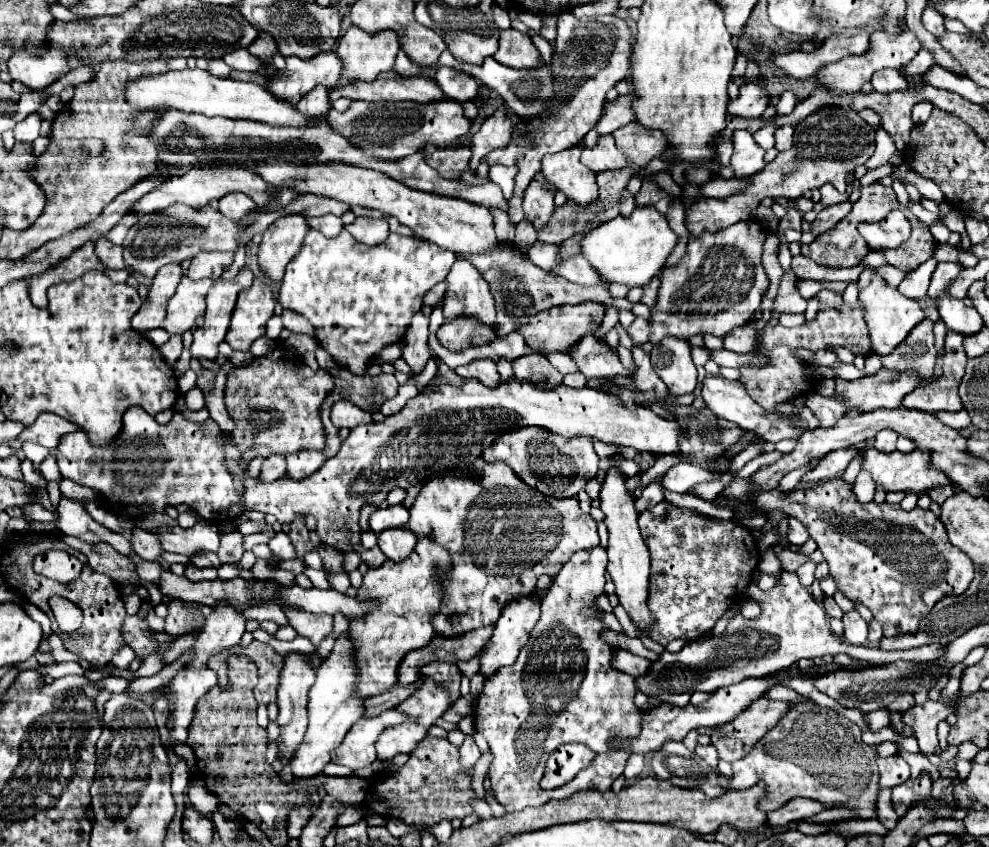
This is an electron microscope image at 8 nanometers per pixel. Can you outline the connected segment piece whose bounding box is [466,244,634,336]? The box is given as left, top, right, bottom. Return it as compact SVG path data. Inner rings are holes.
M502 244L500 250L492 252L492 254L484 254L484 256L476 256L476 254L466 254L466 258L482 272L482 276L488 280L492 294L496 298L496 334L498 336L506 336L514 330L518 330L520 326L526 324L528 316L538 314L540 310L552 308L552 306L562 306L562 304L580 304L586 300L592 302L600 302L606 306L616 306L616 308L626 308L632 310L632 302L628 298L614 298L608 288L602 286L578 286L572 284L560 276L550 276L546 270L534 266L530 260L522 258L522 254L512 246L512 244Z

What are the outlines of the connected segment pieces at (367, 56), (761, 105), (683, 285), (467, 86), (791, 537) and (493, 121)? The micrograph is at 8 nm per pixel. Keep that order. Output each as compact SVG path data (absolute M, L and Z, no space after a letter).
M350 26L340 38L336 54L344 60L344 70L338 84L352 80L374 80L380 72L392 70L400 42L396 32L376 32L376 36Z
M744 84L740 88L740 96L728 104L728 114L742 116L742 118L760 118L770 102L766 90L760 84Z
M740 220L740 224L722 228L720 232L704 232L704 236L690 236L688 238L688 250L686 256L674 266L664 268L660 272L660 292L658 292L658 304L652 308L654 318L652 324L652 336L650 342L658 344L666 336L676 338L690 338L700 332L710 332L716 336L724 336L732 328L738 328L752 320L752 314L760 306L760 298L768 288L768 278L762 268L762 246L768 236L768 228L760 220Z
M440 68L436 74L436 82L448 98L454 98L458 102L468 102L478 96L478 82L464 72L452 68Z
M790 518L786 540L790 544L804 544L808 538L810 536L808 536L808 530L804 530L804 524L800 524L800 520L796 520L796 518Z
M498 108L492 116L488 116L484 120L482 128L472 136L472 142L470 142L470 152L472 152L469 163L470 169L465 171L459 180L468 186L481 184L484 180L476 179L476 176L473 175L473 171L480 164L480 158L484 154L488 154L490 150L494 150L494 148L506 146L512 138L512 130L514 130L514 124L512 124L512 120L510 120L510 116L504 108Z

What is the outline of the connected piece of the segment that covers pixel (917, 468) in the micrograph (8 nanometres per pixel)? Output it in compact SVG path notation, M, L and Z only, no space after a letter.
M870 448L870 450L862 452L862 470L870 472L872 480L876 482L876 488L882 488L884 492L902 490L902 492L920 492L922 494L932 486L950 484L950 480L942 472L930 468L928 460L930 458L928 458L926 450L914 450L910 454L902 454L902 452L876 452L876 448Z

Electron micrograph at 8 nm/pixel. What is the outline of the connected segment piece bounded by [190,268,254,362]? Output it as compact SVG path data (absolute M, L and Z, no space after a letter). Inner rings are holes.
M242 268L238 278L234 282L218 280L208 296L206 296L206 320L204 324L194 330L194 342L190 346L190 354L198 360L216 362L218 358L218 344L224 342L224 336L230 326L232 310L236 304L236 296L240 290L248 288L252 284L252 272L248 268Z

